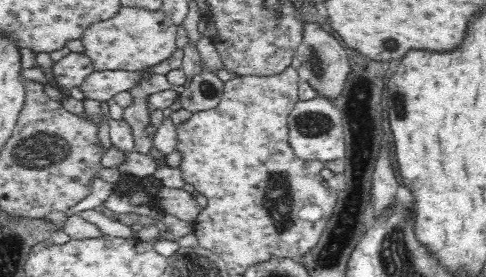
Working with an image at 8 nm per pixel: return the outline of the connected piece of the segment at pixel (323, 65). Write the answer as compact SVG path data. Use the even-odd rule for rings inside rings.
M309 22L303 27L303 38L292 57L291 66L298 72L300 81L308 82L318 95L330 101L341 96L351 72L348 55L342 45L332 34L324 31L320 24Z

